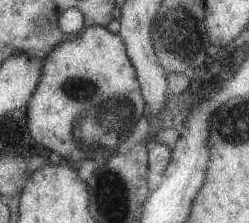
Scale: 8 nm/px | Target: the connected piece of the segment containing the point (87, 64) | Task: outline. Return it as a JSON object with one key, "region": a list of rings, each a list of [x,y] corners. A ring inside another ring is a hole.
{"region":[[[104,26],[82,28],[72,40],[66,40],[54,46],[42,60],[42,74],[36,90],[26,104],[26,128],[28,136],[58,154],[60,158],[70,160],[108,160],[116,154],[116,148],[134,132],[136,122],[146,114],[146,102],[140,92],[136,70],[128,60],[124,40],[118,34],[112,34]]]}

